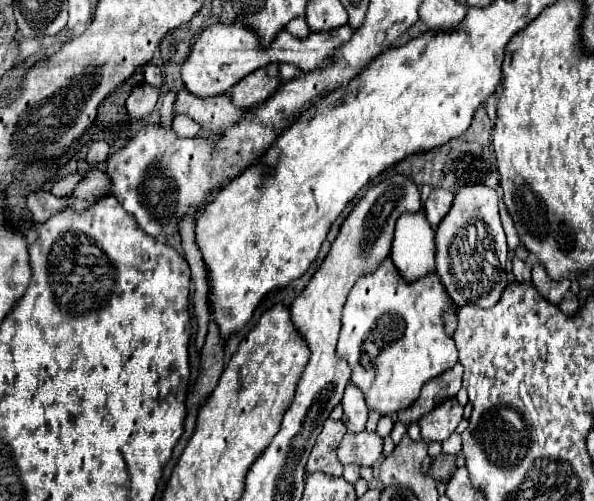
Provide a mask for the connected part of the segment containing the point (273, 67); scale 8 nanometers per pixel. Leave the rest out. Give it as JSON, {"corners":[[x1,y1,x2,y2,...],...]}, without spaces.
{"corners":[[271,63,263,69,257,69,255,73,249,73,247,77,243,77,243,81,239,81,229,91,229,95,235,105,249,109,249,107,257,107,261,101,271,97,271,93,275,93,275,89,279,89,279,85,281,85,279,65]]}

